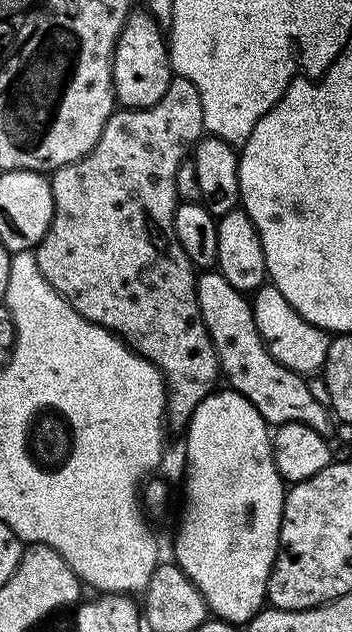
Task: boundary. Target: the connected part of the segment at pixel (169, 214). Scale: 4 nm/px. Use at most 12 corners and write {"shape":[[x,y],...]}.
{"shape":[[173,75],[51,173],[38,270],[164,373],[183,429],[217,387],[178,166],[205,135]]}

